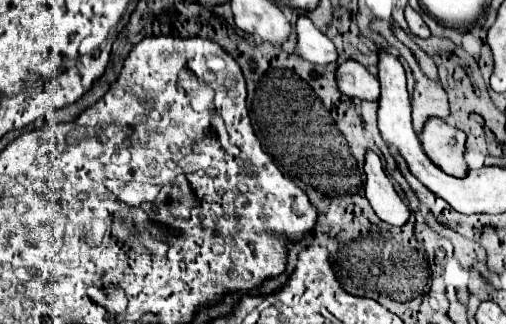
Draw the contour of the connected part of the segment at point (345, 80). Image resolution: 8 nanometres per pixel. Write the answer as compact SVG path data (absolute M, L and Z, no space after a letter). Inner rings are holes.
M348 59L338 65L336 83L338 91L342 91L342 95L346 97L356 97L366 101L376 101L380 97L378 79L374 79L374 75L370 75L368 69L356 59Z

